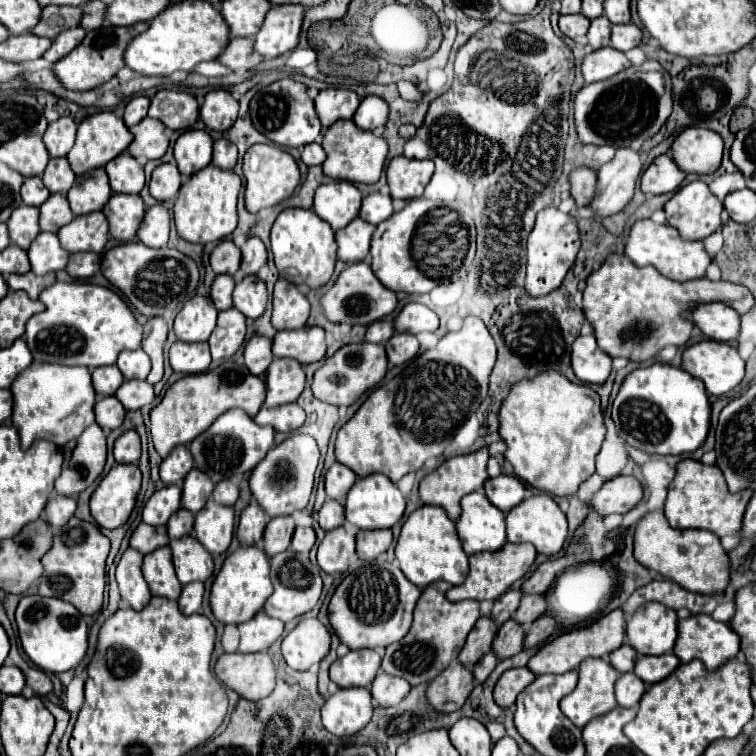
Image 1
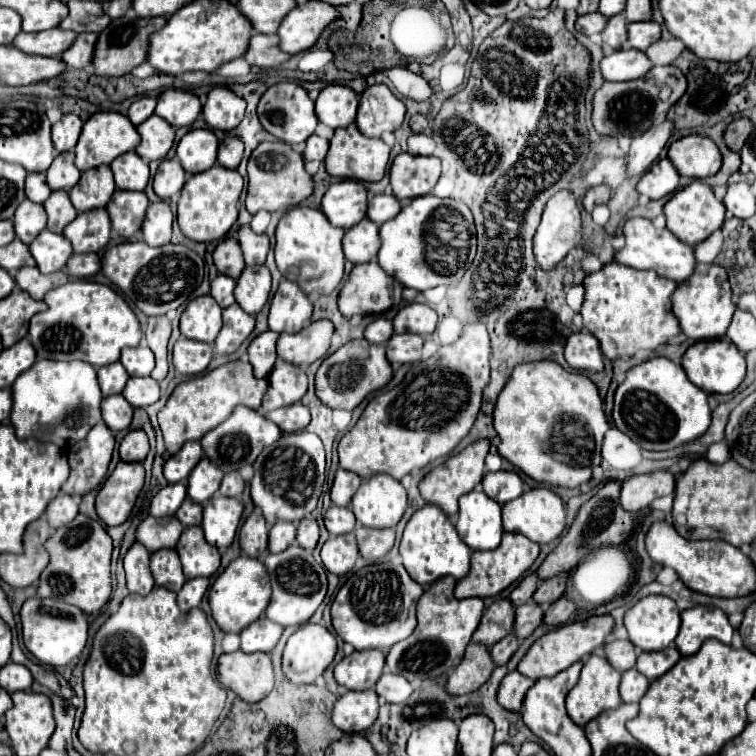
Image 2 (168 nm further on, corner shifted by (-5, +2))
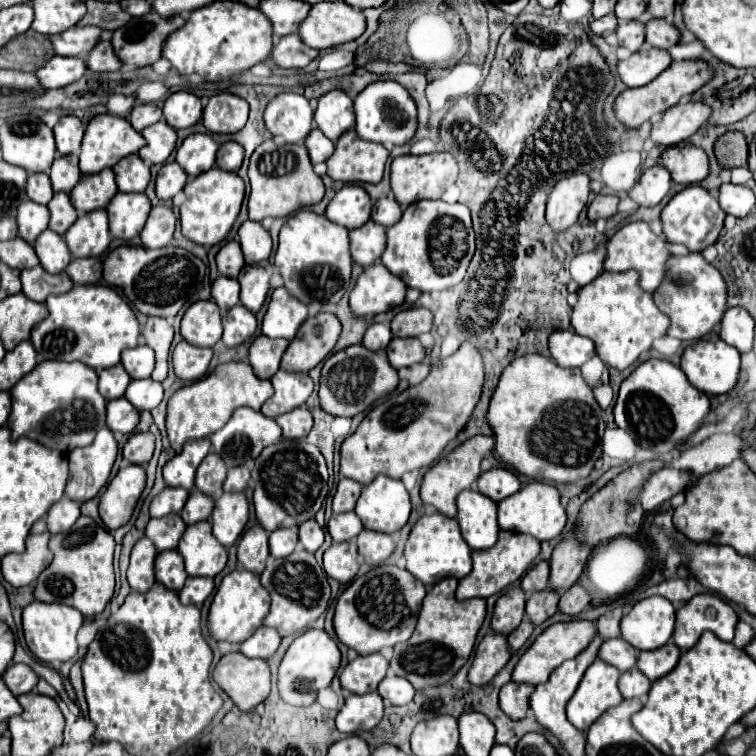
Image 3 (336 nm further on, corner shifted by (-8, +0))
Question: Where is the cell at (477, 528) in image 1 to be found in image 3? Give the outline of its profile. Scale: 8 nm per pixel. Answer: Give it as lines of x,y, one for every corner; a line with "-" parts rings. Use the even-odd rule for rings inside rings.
462,491
458,495
458,523
464,541
472,551
490,549
498,541
498,505
478,491

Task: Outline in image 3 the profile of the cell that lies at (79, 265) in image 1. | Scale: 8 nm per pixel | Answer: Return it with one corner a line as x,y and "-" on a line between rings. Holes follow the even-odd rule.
72,259
66,267
68,277
74,283
98,283
102,275
102,261
100,259

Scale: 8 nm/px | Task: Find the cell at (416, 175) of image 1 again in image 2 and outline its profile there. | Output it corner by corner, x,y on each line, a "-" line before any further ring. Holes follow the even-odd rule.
401,153
393,159
391,187
397,199
413,199
433,191
441,177
441,161
437,157
415,157

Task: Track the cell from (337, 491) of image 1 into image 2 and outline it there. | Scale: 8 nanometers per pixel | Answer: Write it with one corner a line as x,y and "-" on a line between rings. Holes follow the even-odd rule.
339,469
337,475
335,475
335,481
333,481
333,487
331,487
333,505
347,507
349,501
353,499
353,495
355,495
355,491
359,489
359,483
361,483
359,475
345,471
345,469

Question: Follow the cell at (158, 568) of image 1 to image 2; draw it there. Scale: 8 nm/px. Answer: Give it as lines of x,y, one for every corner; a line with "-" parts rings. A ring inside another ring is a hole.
161,549
151,555
151,573
155,585
167,587
169,591
179,591
185,583
185,575
181,569
181,561
175,549

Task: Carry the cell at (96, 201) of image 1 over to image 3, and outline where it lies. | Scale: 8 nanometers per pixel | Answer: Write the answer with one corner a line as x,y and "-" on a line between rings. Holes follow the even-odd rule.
104,169
94,175
82,175
80,183
72,189
70,199
78,213
90,213
94,209
104,209
116,193
118,187
114,183
114,171

